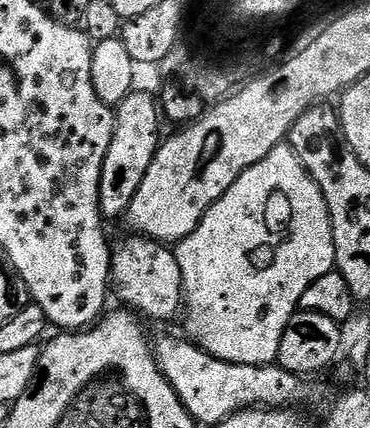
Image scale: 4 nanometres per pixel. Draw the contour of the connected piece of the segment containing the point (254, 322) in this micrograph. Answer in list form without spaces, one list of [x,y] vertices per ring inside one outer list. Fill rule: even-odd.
[[[283,145],[272,149],[264,161],[252,165],[243,173],[204,213],[200,225],[188,238],[177,244],[176,254],[180,273],[182,274],[182,294],[184,296],[184,319],[186,315],[186,331],[189,342],[195,343],[202,350],[208,352],[212,357],[216,357],[225,363],[235,363],[236,365],[256,365],[257,367],[271,366],[277,360],[280,353],[280,337],[284,337],[284,329],[288,329],[288,321],[300,309],[300,297],[304,297],[308,285],[312,281],[320,281],[324,273],[335,270],[334,266],[334,242],[332,241],[332,225],[330,224],[330,214],[328,205],[324,201],[324,193],[320,193],[320,185],[304,169],[304,165],[295,157],[294,151],[288,145]]]

